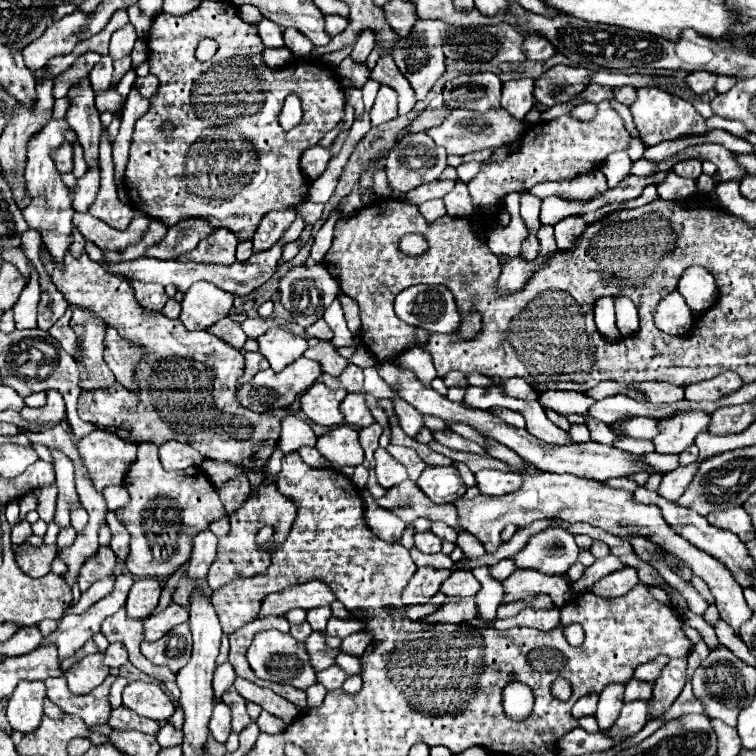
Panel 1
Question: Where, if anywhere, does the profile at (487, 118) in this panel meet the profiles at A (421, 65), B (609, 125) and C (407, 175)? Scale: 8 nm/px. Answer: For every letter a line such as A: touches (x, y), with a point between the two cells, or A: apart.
A: apart
B: touches (522, 135)
C: touches (436, 143)

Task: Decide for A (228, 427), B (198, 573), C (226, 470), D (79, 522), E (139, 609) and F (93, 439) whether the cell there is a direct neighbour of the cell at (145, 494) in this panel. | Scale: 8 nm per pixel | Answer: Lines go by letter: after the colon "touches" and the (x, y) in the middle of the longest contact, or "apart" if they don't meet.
A: touches (149, 441)
B: touches (192, 543)
C: touches (208, 477)
D: apart
E: touches (150, 577)
F: touches (131, 463)

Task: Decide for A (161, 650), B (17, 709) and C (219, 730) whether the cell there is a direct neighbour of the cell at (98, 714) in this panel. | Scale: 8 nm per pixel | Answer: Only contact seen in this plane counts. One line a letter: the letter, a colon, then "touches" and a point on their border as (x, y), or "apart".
A: apart
B: touches (45, 688)
C: apart

